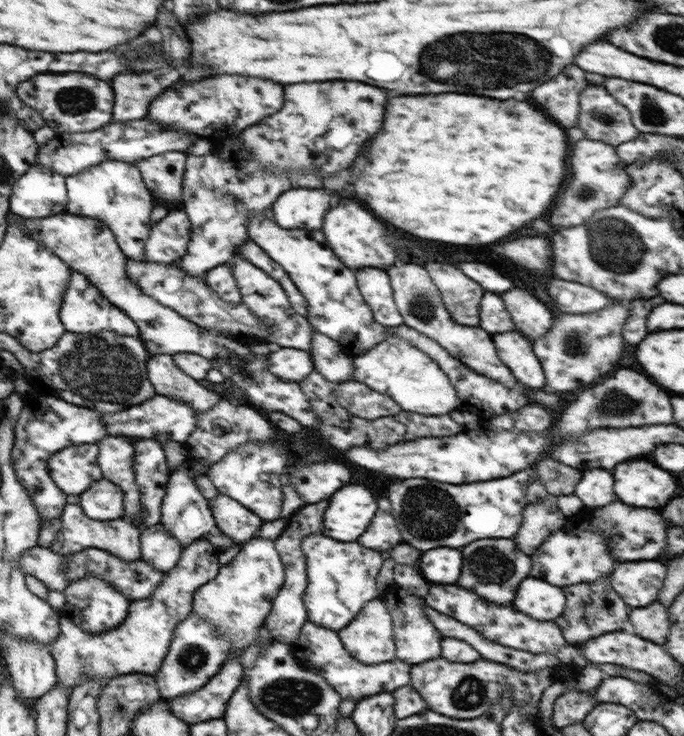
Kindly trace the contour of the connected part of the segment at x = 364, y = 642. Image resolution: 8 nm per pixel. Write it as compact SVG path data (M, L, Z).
M381 598L370 600L353 622L338 631L350 655L367 665L395 659L396 643L392 632L392 615Z

